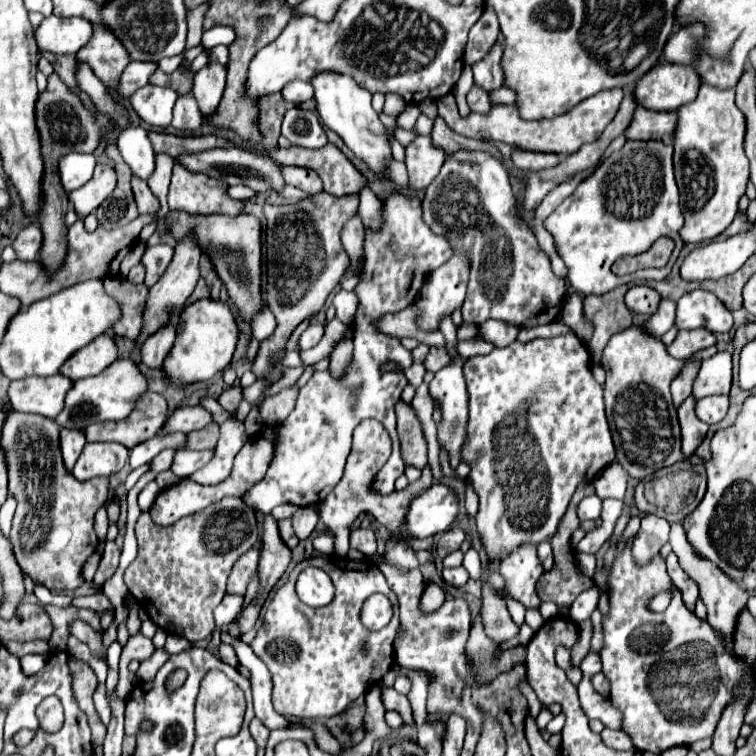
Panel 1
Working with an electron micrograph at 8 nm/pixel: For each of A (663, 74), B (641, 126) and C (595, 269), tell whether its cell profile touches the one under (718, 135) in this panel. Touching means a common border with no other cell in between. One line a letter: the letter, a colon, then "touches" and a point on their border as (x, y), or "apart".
A: touches (692, 100)
B: touches (676, 124)
C: touches (678, 194)

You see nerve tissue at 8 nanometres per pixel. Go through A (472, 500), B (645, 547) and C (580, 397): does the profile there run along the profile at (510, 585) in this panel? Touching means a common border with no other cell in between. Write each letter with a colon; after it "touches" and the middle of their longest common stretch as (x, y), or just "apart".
A: apart
B: apart
C: touches (516, 550)

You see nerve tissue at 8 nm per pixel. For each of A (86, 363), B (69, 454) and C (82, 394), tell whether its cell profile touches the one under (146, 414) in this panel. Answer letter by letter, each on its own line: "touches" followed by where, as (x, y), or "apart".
A: apart
B: touches (84, 436)
C: touches (122, 418)

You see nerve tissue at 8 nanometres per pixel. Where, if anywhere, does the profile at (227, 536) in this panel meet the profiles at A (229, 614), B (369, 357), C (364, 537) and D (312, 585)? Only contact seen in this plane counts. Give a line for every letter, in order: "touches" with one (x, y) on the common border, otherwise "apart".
A: touches (214, 608)
B: touches (247, 504)
C: apart
D: apart

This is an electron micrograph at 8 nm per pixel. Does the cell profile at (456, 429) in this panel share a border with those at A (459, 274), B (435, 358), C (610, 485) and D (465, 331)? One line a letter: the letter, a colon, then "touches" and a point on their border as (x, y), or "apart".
A: touches (441, 319)
B: touches (448, 362)
C: apart
D: touches (455, 334)

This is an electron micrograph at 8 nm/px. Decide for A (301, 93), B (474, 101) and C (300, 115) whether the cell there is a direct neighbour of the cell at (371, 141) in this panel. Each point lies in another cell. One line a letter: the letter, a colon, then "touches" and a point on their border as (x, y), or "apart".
A: touches (313, 89)
B: apart
C: touches (319, 119)

